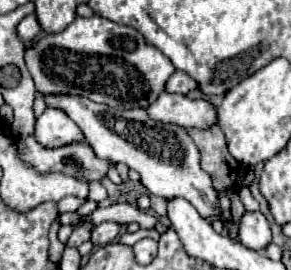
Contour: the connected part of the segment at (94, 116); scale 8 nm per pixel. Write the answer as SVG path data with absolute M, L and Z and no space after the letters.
M44 96L44 102L52 108L64 110L80 126L96 156L110 161L107 175L113 183L121 183L115 165L124 162L140 174L140 180L150 194L166 200L184 198L208 222L218 218L218 192L212 188L210 176L200 168L200 152L182 126L154 122L142 108L110 108L106 104L86 100L84 96Z

